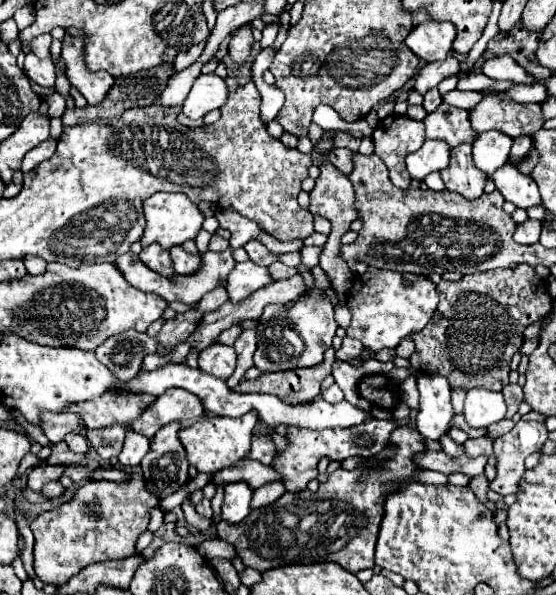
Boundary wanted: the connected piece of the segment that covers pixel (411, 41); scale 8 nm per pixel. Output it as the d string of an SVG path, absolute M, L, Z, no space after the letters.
M427 20L409 32L405 44L421 60L435 62L435 60L445 60L451 54L455 34L457 30L451 22Z

